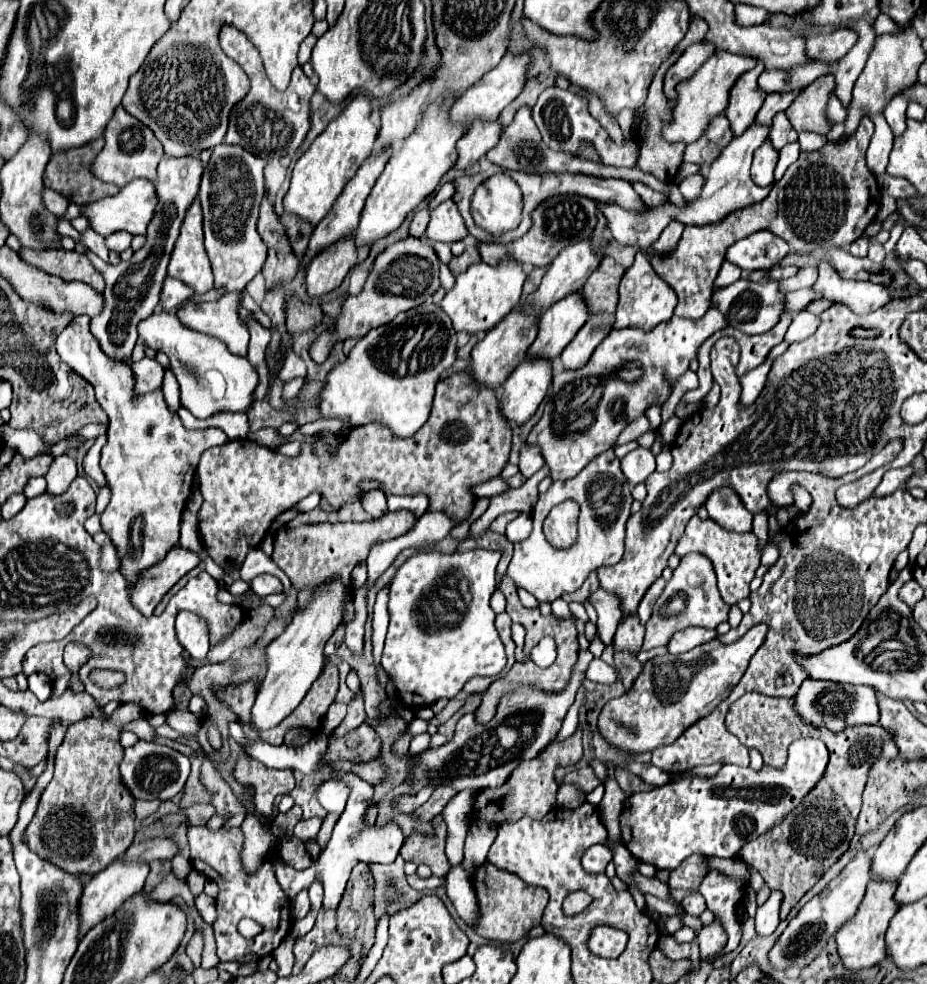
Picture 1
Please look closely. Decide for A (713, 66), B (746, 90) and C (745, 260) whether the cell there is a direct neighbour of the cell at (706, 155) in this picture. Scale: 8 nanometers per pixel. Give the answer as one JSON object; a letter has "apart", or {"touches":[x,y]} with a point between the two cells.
{"A":{"touches":[705,129]},"B":{"touches":[729,124]},"C":"apart"}

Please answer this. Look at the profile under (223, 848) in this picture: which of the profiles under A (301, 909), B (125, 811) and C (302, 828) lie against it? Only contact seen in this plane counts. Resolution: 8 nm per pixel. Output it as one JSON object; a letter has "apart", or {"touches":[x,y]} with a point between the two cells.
{"A":{"touches":[290,911]},"B":"apart","C":"apart"}

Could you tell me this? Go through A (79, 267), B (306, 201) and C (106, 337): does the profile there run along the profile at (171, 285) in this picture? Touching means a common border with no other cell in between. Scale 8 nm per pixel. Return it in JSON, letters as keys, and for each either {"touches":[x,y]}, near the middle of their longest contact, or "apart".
{"A":"apart","B":"apart","C":{"touches":[160,292]}}

